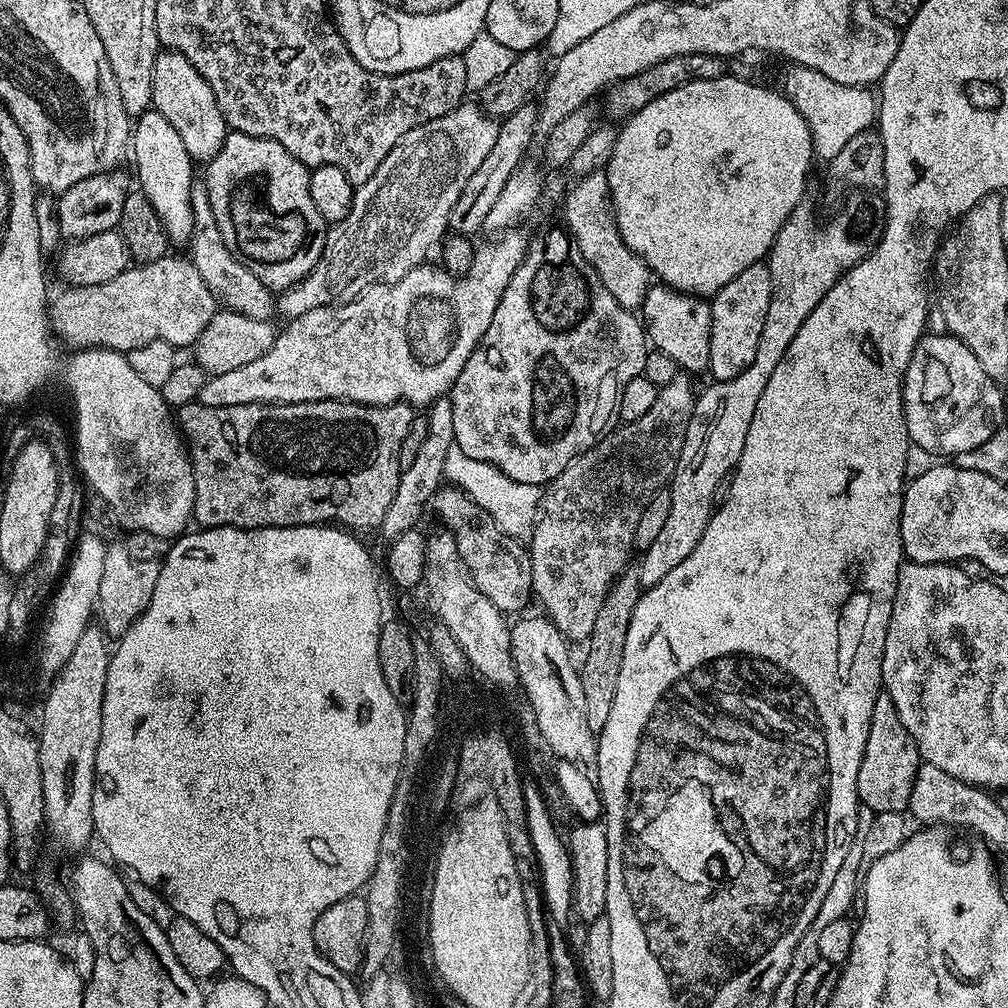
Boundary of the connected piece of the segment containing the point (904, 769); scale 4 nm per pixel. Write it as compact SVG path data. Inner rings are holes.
M881 690L874 702L874 714L870 714L870 730L866 734L862 766L858 766L856 789L860 803L874 813L904 812L921 763L920 751L910 730L906 730L906 726L902 726L902 718L898 718L898 706L894 706L894 698Z

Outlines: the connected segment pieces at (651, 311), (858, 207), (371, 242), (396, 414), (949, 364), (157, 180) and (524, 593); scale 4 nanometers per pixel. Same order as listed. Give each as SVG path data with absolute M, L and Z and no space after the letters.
M667 286L649 287L642 305L642 323L651 347L662 354L670 354L677 369L688 374L708 372L708 331L712 325L712 306L707 299L689 296L687 292L677 292Z
M879 199L876 200L869 204L864 200L852 201L846 208L841 207L841 212L830 217L821 228L812 221L807 203L801 202L774 238L772 250L766 257L772 279L770 310L766 310L766 326L762 326L754 362L750 362L738 378L709 383L709 388L696 397L690 426L686 430L686 442L670 481L670 515L666 517L666 526L662 526L658 538L643 549L641 556L644 557L638 561L641 589L647 590L662 582L662 578L666 578L666 574L670 574L670 570L685 558L690 558L694 546L698 546L714 511L714 493L729 479L742 458L742 446L746 446L746 434L750 431L750 422L754 422L758 398L762 398L770 374L774 374L778 362L782 362L786 346L790 346L802 322L810 318L814 306L826 298L830 286L834 286L834 282L841 280L858 262L865 260L880 241L886 208Z
M462 102L442 118L414 126L414 130L407 132L394 146L394 150L382 158L382 166L378 166L372 177L355 189L350 214L329 227L328 236L324 240L324 252L308 277L279 293L274 304L277 313L281 312L284 318L291 318L315 308L343 304L365 292L372 284L389 284L391 280L402 278L411 268L425 263L427 256L424 255L436 243L437 247L449 231L448 215L454 202L458 202L458 194L462 194L462 186L466 186L470 174L478 170L482 158L490 154L498 138L499 123L489 118L479 103L468 103Z
M315 400L297 404L243 404L242 406L206 406L193 402L178 410L178 428L186 441L188 459L192 462L194 494L196 505L192 520L201 529L205 528L297 528L303 524L343 526L348 530L356 528L379 529L390 502L398 488L401 474L400 447L410 430L414 419L411 404L350 404L347 400Z
M921 336L904 375L909 441L933 454L955 454L982 446L1005 423L1004 396L996 388L997 381L988 377L982 362L970 354L957 336Z
M154 110L142 113L135 121L134 131L130 136L130 156L136 159L136 176L140 179L139 191L150 198L169 241L191 241L190 190L194 179L194 161L186 146L182 146L178 130L174 130L174 126L170 126L170 122L166 122L166 118L162 118L162 114Z
M441 486L435 491L430 501L430 508L436 511L436 516L441 520L443 527L454 538L456 550L460 555L460 562L468 574L474 587L502 613L523 613L528 599L533 599L532 590L532 557L529 549L523 543L510 538L482 510L468 497L467 491Z

